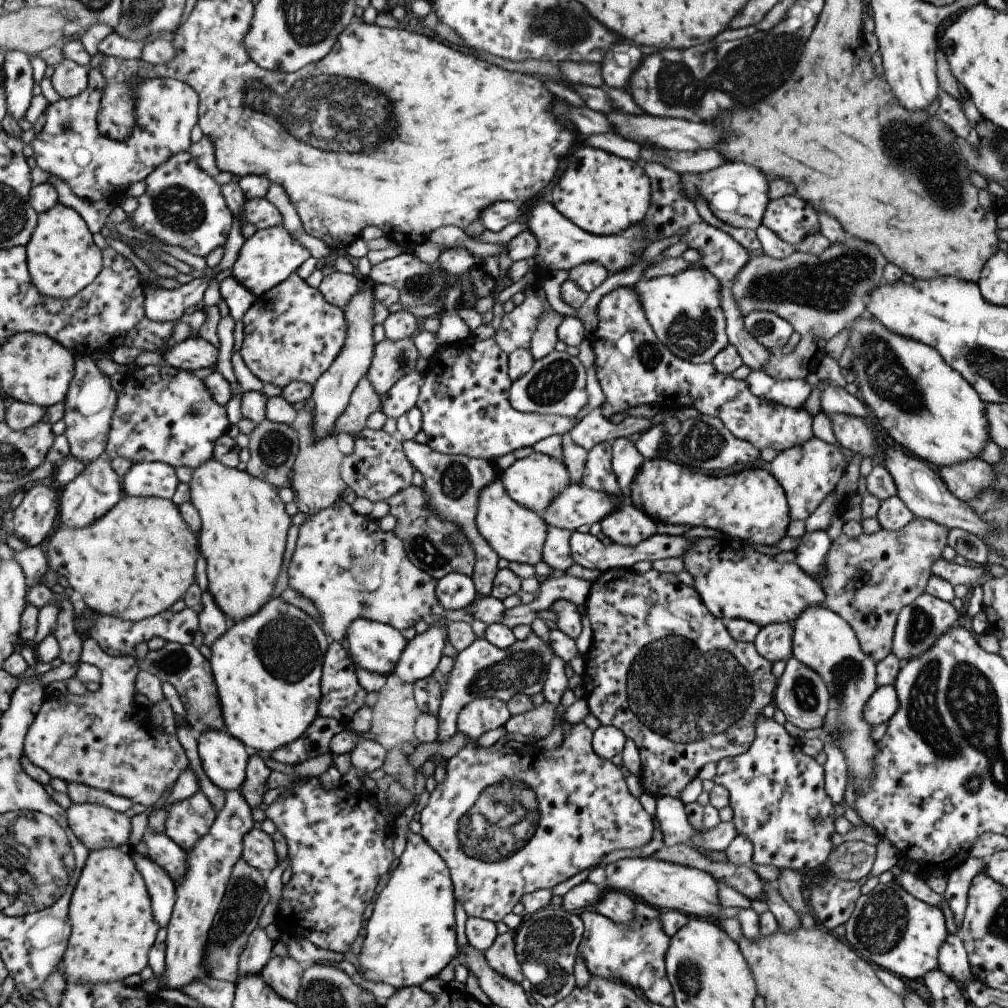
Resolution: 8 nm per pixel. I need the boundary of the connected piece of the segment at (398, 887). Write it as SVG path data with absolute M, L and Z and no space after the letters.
M409 829L405 832L405 847L391 872L387 884L374 901L371 916L365 924L365 938L361 952L356 958L361 964L364 979L384 982L398 989L419 987L427 978L437 973L458 953L455 939L455 920L453 919L454 894L447 865L443 859L423 840L420 833Z

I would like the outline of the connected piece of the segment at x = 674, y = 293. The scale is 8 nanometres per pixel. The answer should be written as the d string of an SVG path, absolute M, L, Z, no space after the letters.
M691 263L674 275L639 279L632 284L644 317L659 343L672 355L690 363L709 363L728 343L720 305L720 282L701 264Z

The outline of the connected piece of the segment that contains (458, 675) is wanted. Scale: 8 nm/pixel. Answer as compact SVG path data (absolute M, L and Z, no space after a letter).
M533 631L524 640L516 640L504 649L497 648L485 639L476 638L467 648L457 653L447 682L444 682L442 676L438 677L442 686L442 697L436 714L435 741L450 739L458 731L458 712L473 699L489 697L507 702L517 693L529 697L541 692L553 655L550 646Z

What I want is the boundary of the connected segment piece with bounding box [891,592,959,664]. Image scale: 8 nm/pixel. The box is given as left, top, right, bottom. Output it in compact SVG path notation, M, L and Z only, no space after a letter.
M925 592L921 593L913 602L905 605L896 616L896 623L892 634L891 652L903 664L908 658L920 656L933 646L936 638L948 628L957 625L959 611L950 603L941 601Z

